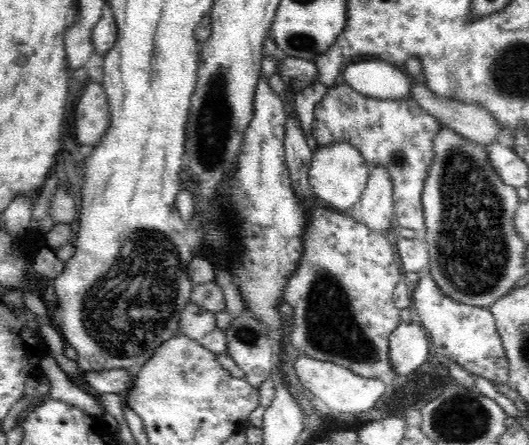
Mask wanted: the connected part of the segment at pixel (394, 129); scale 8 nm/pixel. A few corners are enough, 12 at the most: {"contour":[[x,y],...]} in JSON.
{"contour":[[341,80],[315,106],[318,147],[349,143],[393,181],[397,222],[427,232],[421,194],[440,121],[415,99]]}

